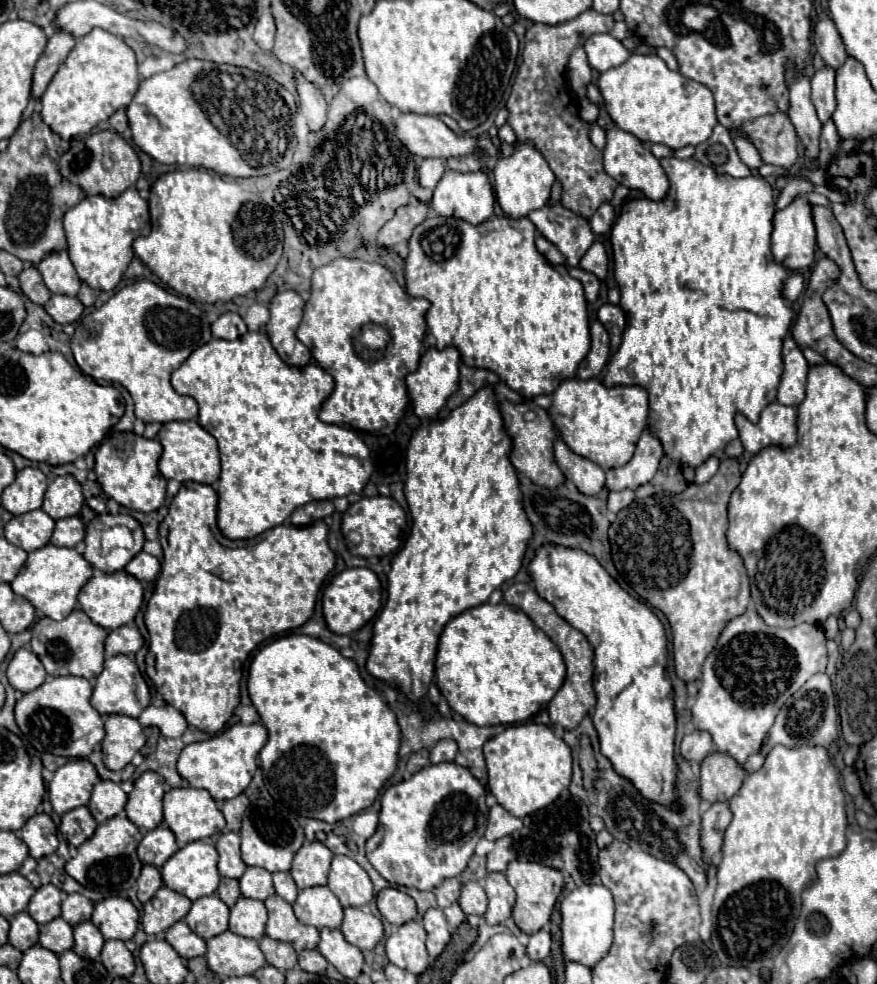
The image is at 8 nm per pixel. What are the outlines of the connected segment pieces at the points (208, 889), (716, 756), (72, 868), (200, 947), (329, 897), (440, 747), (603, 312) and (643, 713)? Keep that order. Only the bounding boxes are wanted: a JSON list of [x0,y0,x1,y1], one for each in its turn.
[[161,842,219,900],[701,752,747,802],[65,812,143,894],[165,920,205,960],[295,886,343,928],[429,740,457,764],[599,304,627,352],[529,546,677,806]]

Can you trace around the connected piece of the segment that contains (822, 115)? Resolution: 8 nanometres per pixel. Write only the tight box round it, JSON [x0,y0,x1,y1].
[811,66,835,122]

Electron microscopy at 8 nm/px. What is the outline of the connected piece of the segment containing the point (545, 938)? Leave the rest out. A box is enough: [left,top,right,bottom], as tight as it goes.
[527,930,551,962]

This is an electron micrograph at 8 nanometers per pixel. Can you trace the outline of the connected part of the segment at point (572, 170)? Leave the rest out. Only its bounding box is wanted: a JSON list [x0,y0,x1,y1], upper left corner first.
[507,8,619,218]

